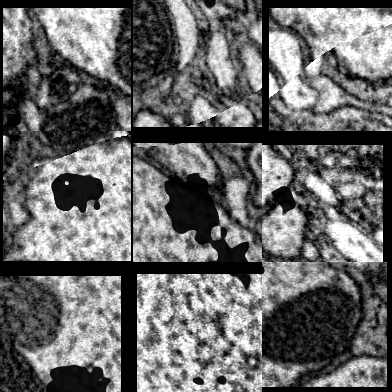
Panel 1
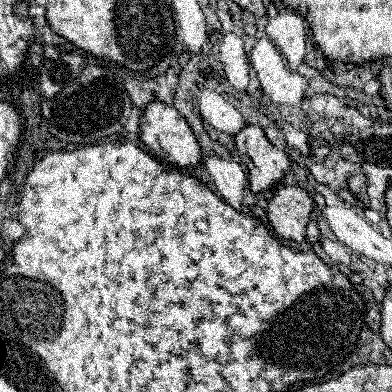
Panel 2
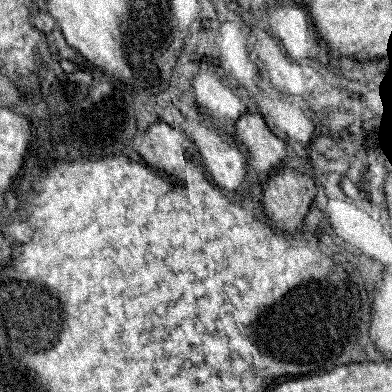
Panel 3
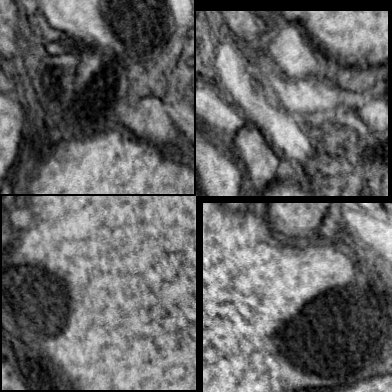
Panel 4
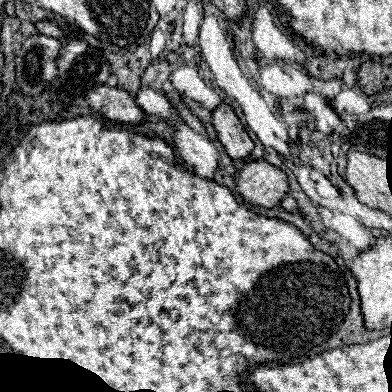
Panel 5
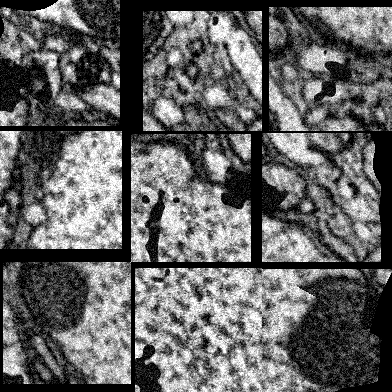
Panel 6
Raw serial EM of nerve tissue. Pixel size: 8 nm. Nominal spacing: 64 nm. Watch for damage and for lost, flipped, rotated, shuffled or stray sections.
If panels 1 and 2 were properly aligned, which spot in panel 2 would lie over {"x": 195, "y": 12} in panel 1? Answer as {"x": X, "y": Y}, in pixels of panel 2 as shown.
{"x": 204, "y": 9}

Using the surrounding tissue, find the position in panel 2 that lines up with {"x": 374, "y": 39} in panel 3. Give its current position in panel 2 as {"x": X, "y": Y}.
{"x": 367, "y": 37}

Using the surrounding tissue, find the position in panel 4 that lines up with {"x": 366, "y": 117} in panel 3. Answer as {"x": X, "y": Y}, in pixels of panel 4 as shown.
{"x": 360, "y": 133}

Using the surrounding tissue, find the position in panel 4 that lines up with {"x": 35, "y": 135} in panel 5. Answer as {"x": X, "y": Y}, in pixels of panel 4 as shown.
{"x": 67, "y": 149}

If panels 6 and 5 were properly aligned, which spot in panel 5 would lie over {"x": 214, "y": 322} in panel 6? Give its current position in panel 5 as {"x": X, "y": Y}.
{"x": 162, "y": 297}

